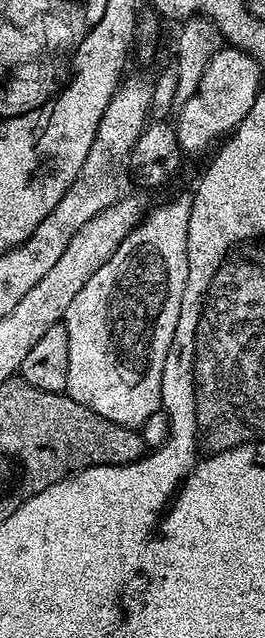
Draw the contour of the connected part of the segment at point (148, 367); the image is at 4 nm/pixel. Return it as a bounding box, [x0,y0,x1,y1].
[65,194,192,428]

